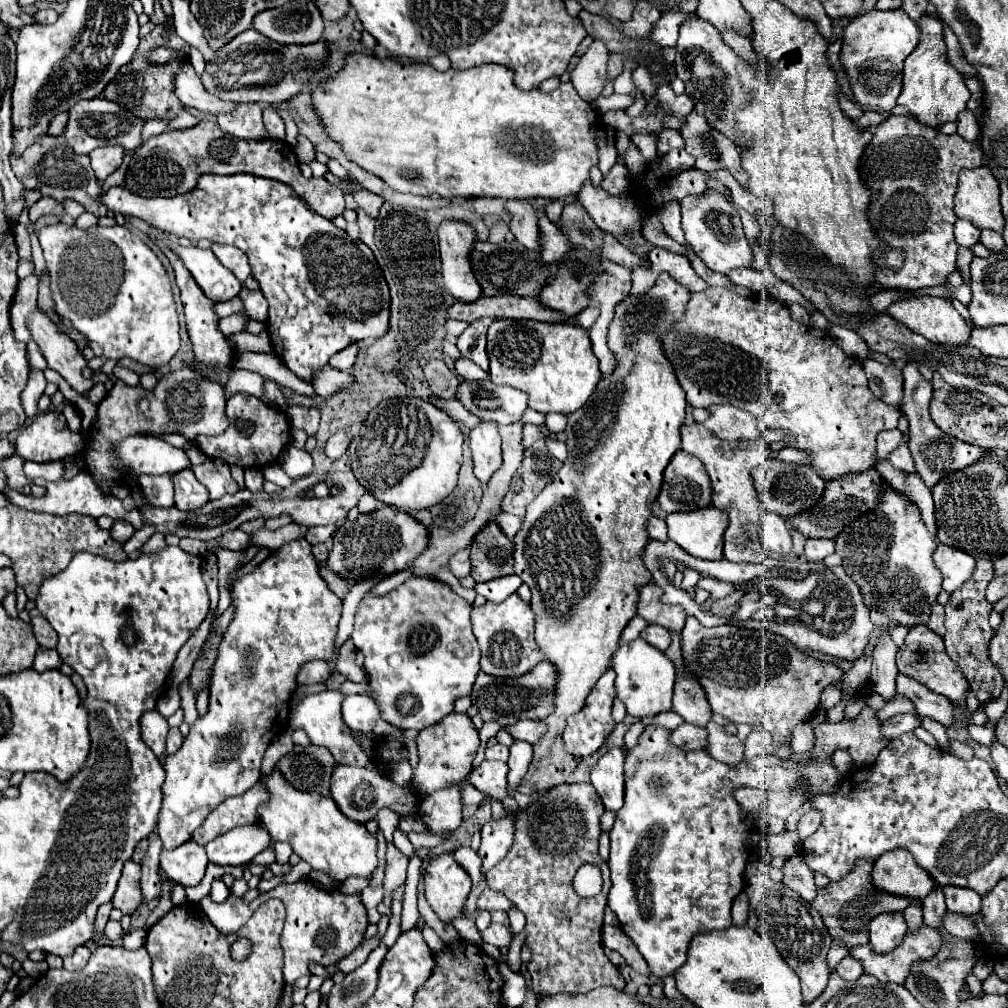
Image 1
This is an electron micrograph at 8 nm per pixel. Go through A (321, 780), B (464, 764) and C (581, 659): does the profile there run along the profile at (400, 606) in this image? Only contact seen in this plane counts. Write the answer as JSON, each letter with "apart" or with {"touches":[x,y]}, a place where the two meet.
{"A":"apart","B":{"touches":[437,722]},"C":"apart"}

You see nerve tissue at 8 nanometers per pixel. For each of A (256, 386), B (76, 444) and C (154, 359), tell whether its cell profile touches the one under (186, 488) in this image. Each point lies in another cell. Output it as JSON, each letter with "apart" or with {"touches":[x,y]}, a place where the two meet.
{"A":"apart","B":"apart","C":"apart"}

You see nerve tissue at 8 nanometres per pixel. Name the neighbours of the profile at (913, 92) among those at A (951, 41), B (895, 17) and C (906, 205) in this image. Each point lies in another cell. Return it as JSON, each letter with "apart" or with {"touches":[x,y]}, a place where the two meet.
{"A":{"touches":[946,51]},"B":{"touches":[904,61]},"C":{"touches":[926,124]}}

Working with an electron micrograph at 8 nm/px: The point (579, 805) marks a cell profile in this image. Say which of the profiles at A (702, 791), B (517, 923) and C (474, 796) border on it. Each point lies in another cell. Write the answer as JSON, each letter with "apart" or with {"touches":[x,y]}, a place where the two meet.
{"A":{"touches":[610,880]},"B":{"touches":[523,915]},"C":"apart"}

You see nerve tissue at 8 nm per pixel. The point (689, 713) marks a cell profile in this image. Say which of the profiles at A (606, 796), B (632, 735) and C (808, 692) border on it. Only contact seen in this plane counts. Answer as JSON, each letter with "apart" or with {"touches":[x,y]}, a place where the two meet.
{"A":"apart","B":"apart","C":{"touches":[704,693]}}

